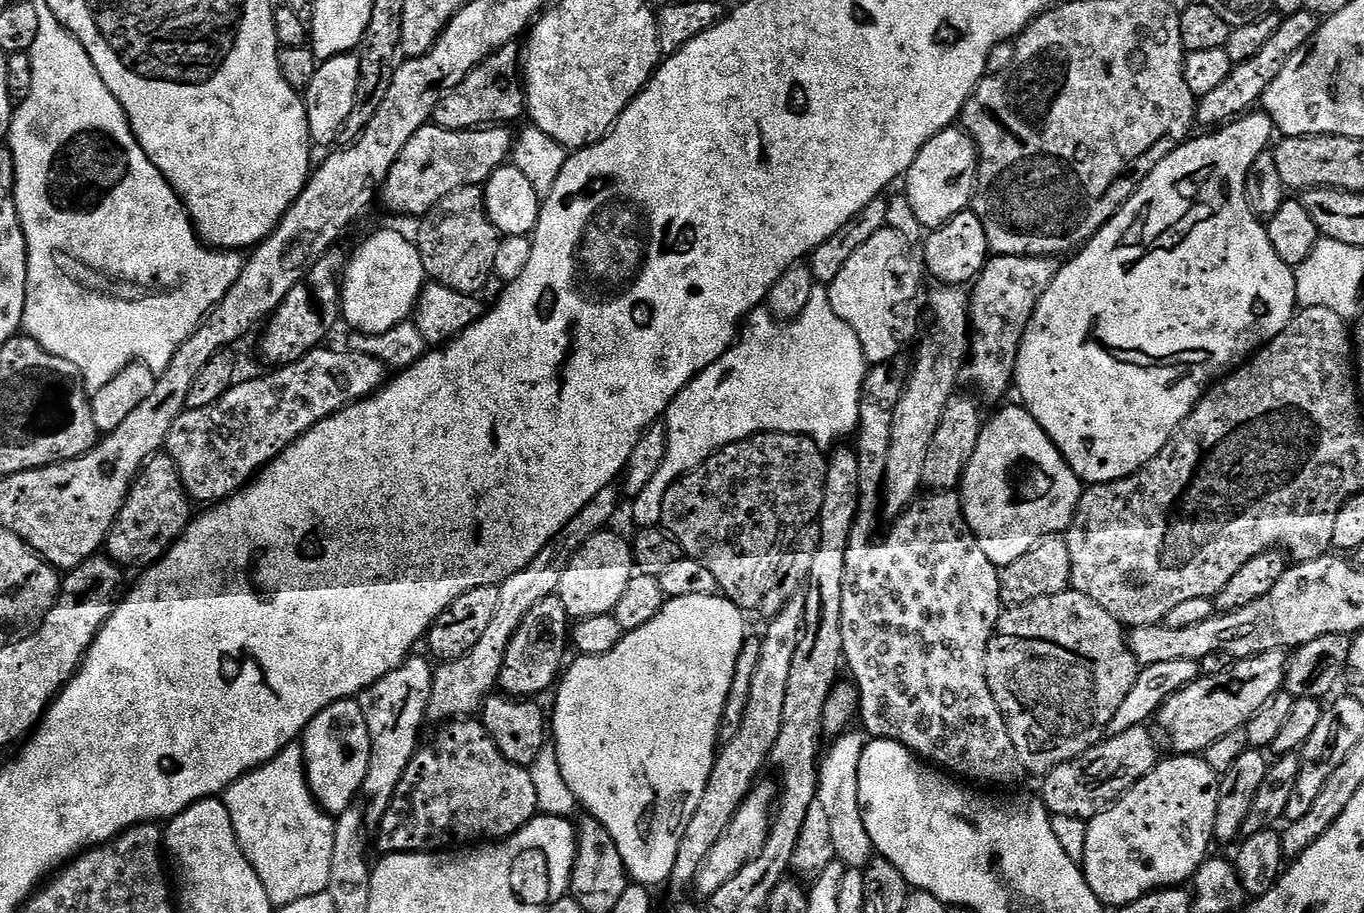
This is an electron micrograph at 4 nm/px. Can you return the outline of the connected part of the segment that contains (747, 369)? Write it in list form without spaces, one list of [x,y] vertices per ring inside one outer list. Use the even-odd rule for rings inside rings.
[[[818,286],[812,291],[810,306],[796,320],[781,322],[761,306],[746,317],[736,343],[706,370],[702,370],[674,398],[666,413],[668,445],[662,467],[642,494],[632,501],[632,520],[637,529],[654,528],[662,518],[662,502],[666,490],[675,480],[687,472],[693,472],[706,458],[719,448],[730,446],[739,440],[757,436],[759,432],[793,432],[808,436],[819,448],[828,450],[839,445],[848,435],[860,427],[860,399],[864,380],[868,376],[869,363],[864,359],[863,344],[850,325],[835,314],[828,289]]]

